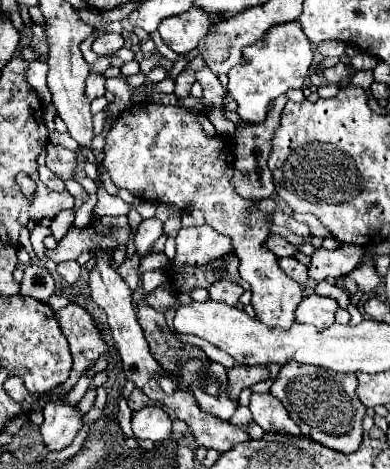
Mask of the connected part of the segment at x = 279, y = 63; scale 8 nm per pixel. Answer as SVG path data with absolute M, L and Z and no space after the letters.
M296 20L272 26L270 30L266 30L262 40L244 46L242 48L244 64L238 64L228 72L230 78L228 92L236 100L238 114L242 116L242 120L252 124L264 122L268 114L268 104L272 100L276 100L290 88L302 88L312 68L312 56L314 52L310 40L306 38L302 26Z

